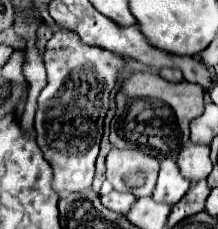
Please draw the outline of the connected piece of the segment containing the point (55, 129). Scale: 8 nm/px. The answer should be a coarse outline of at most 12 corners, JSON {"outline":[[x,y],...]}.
{"outline":[[60,29],[36,143],[54,191],[94,179],[124,59]]}

